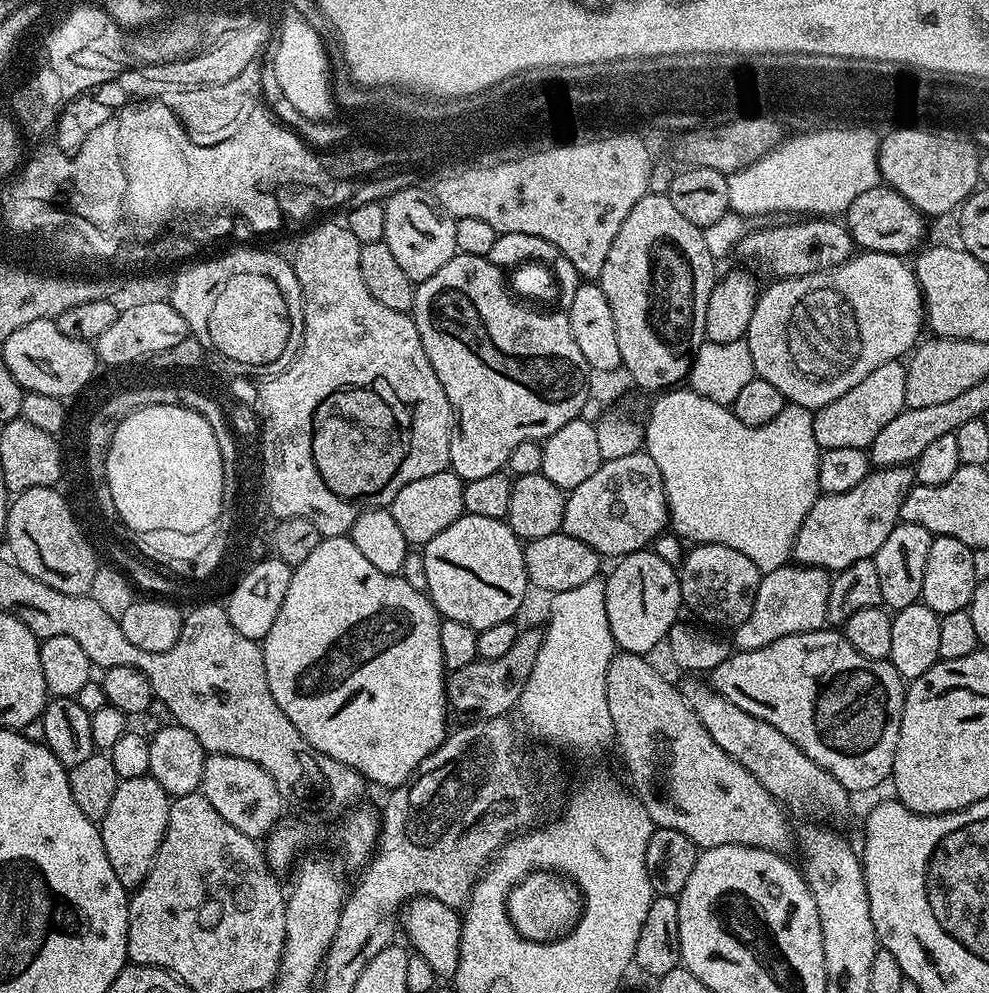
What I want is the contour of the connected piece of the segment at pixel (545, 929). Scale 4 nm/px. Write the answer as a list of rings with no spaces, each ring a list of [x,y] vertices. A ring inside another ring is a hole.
[[[535,870],[512,888],[507,898],[508,917],[526,940],[547,942],[568,935],[578,922],[580,891],[573,880],[557,878],[546,870]]]

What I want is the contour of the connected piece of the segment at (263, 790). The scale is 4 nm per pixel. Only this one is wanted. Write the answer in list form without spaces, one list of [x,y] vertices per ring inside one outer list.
[[[217,752],[205,755],[202,766],[202,782],[199,791],[204,797],[234,826],[234,830],[242,830],[242,834],[253,838],[267,837],[268,833],[281,823],[280,804],[282,797],[274,778],[258,766],[258,762],[250,762],[246,758],[234,758],[230,754]]]

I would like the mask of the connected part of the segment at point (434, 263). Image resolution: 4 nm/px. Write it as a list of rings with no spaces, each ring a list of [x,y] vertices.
[[[422,187],[399,189],[383,201],[386,214],[383,242],[390,246],[390,251],[394,253],[398,266],[402,266],[402,270],[405,271],[406,278],[414,282],[434,278],[434,274],[438,274],[438,270],[442,270],[442,266],[446,266],[446,262],[450,262],[450,258],[458,254],[454,242],[456,220],[447,214],[441,214],[434,203],[433,193],[431,196]]]

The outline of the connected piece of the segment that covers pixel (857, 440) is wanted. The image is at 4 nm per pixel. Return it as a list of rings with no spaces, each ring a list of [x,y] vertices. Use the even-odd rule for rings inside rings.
[[[900,360],[882,362],[858,386],[850,386],[842,398],[834,398],[826,406],[815,409],[814,438],[820,449],[834,446],[854,446],[855,448],[871,449],[874,438],[906,407],[906,374],[907,367]]]

